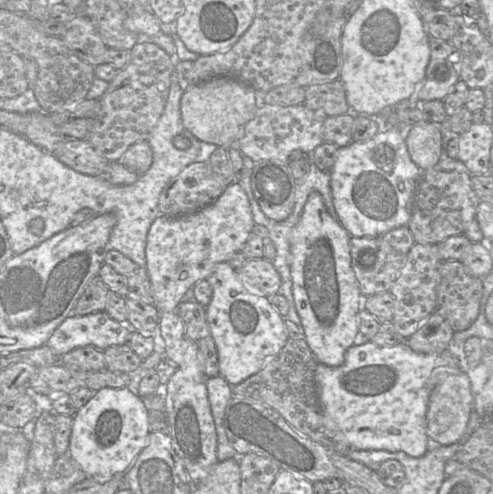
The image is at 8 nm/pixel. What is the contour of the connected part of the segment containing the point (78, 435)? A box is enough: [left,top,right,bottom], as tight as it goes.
[68,387,150,477]

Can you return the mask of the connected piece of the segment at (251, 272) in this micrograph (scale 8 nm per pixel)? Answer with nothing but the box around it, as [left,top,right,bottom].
[235,258,281,297]

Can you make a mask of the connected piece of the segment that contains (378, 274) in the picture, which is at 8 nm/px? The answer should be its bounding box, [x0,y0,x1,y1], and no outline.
[349,226,415,297]

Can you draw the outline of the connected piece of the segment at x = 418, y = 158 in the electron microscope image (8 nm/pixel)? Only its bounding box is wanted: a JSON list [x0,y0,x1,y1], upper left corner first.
[405,122,442,169]

